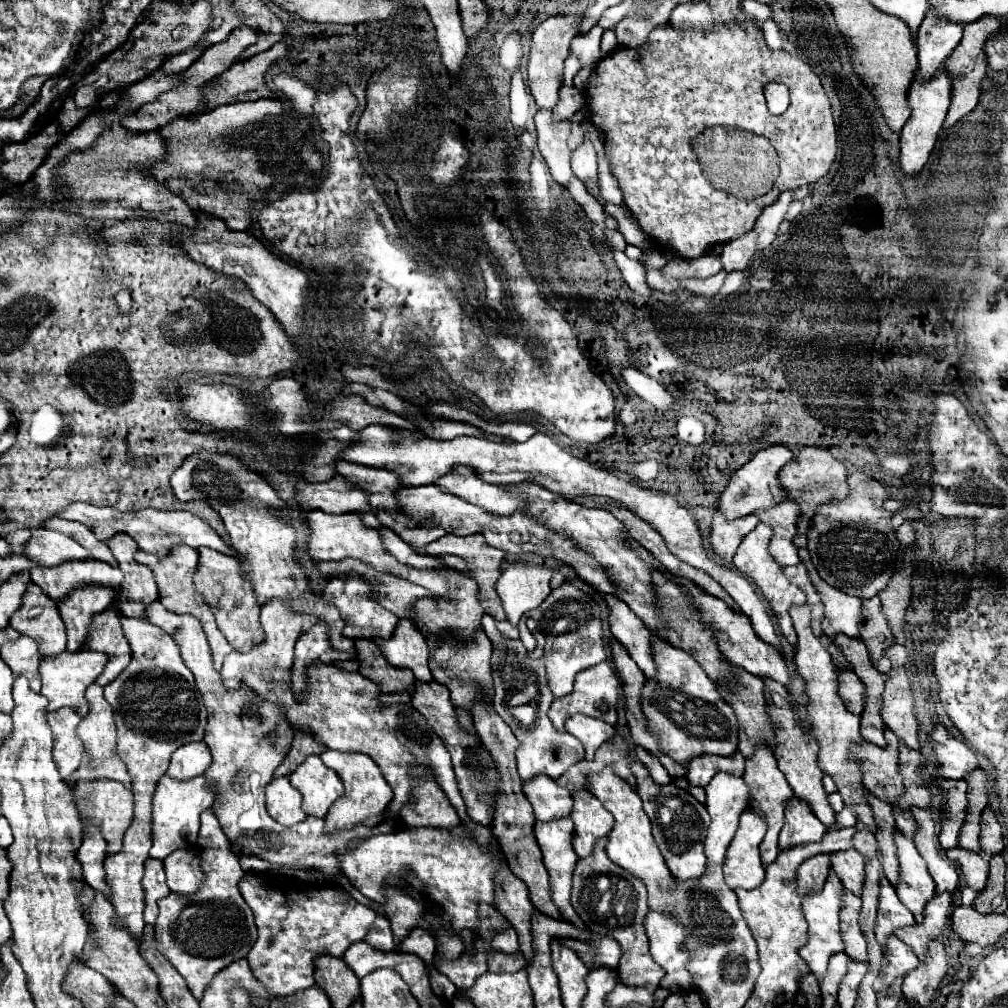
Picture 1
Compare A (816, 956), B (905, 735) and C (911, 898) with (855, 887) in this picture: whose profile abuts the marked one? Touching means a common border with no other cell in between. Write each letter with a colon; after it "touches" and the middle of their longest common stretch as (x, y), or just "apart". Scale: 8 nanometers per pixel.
A: touches (839, 879)
B: apart
C: apart

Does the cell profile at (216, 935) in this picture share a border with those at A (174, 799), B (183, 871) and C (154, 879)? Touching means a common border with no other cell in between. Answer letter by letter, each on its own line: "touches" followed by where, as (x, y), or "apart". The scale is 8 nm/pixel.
A: touches (199, 824)
B: touches (203, 876)
C: touches (158, 907)

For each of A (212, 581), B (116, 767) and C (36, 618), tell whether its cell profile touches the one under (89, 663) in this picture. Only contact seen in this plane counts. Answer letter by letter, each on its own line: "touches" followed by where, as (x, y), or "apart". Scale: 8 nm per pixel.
A: apart
B: touches (86, 697)
C: touches (54, 656)

